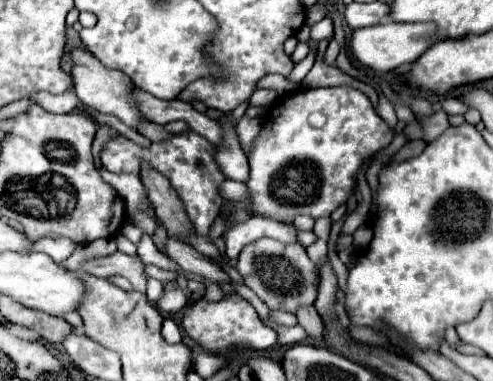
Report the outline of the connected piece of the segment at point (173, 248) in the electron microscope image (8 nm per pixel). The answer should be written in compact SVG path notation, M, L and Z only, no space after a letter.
M167 238L165 246L163 246L165 254L169 258L173 258L185 272L193 272L193 274L199 274L207 280L213 280L213 282L229 282L229 276L215 264L211 262L207 256L199 254L197 250L193 250L189 244L183 244L181 240L177 238Z

